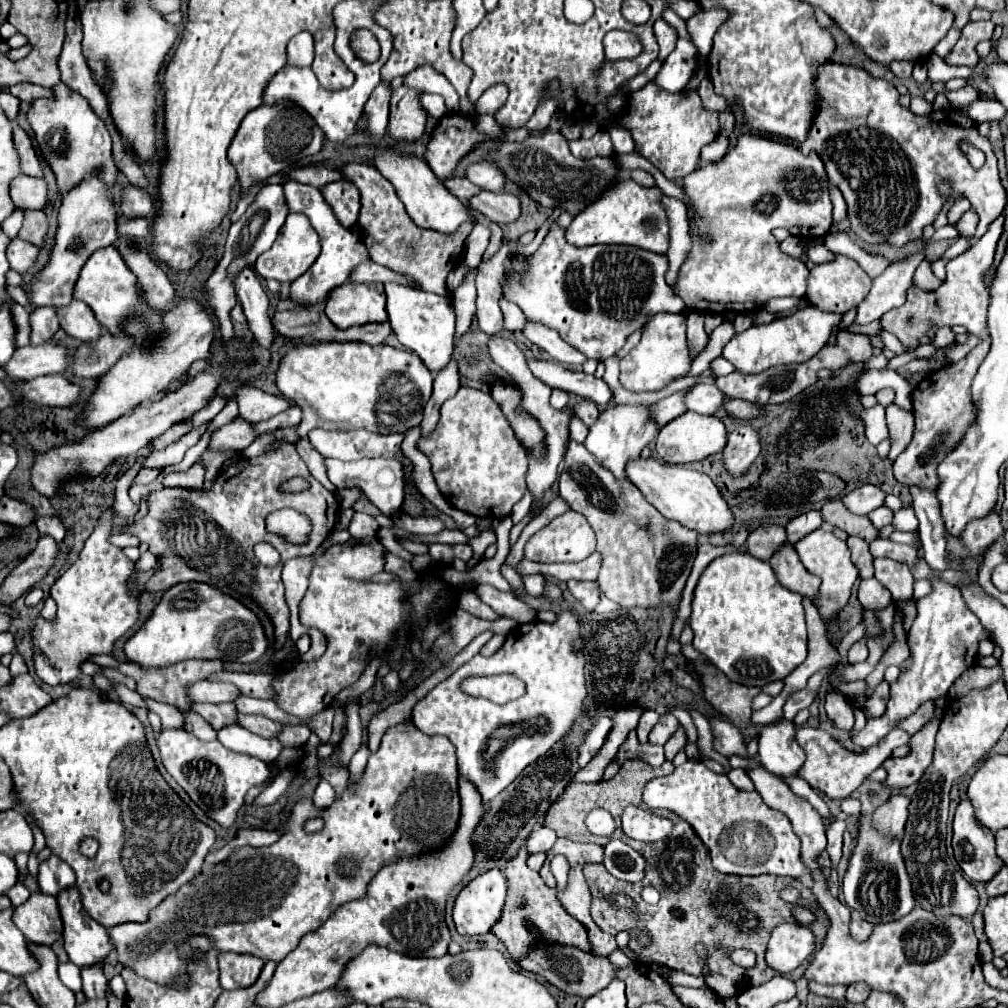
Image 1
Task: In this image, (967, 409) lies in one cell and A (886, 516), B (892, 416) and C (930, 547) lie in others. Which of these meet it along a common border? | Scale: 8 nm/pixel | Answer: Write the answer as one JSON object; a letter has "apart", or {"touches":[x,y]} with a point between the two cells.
{"A":"apart","B":{"touches":[911,437]},"C":{"touches":[923,485]}}

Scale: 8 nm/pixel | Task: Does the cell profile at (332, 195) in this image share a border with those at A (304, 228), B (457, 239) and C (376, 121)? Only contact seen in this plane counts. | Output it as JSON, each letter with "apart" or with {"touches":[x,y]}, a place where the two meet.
{"A":"apart","B":{"touches":[360,195]},"C":"apart"}

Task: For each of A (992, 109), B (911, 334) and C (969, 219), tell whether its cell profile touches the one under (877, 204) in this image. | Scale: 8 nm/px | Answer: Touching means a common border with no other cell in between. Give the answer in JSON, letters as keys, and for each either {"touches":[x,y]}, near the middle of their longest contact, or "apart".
{"A":{"touches":[969,116]},"B":{"touches":[988,226]},"C":{"touches":[977,221]}}

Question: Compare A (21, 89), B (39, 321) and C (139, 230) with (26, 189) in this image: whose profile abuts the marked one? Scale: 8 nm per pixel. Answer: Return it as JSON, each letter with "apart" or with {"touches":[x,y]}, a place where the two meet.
{"A":"apart","B":"apart","C":"apart"}

